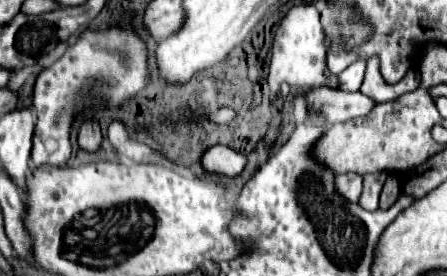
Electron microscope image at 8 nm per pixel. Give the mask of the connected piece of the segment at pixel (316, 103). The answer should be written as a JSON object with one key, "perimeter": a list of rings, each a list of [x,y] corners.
{"perimeter":[[[319,88],[307,94],[309,108],[325,112],[329,122],[347,122],[349,118],[367,116],[375,100],[363,95],[360,91],[355,93],[343,92],[336,88]]]}

